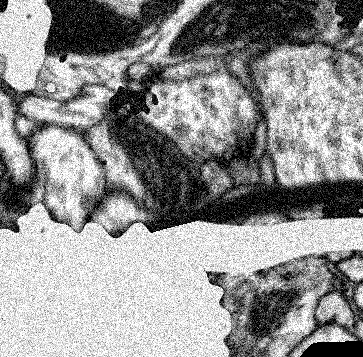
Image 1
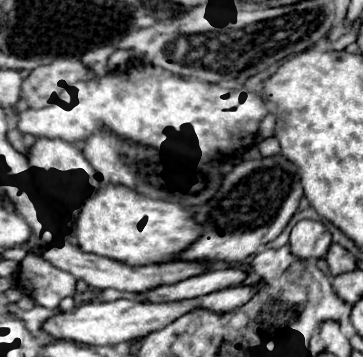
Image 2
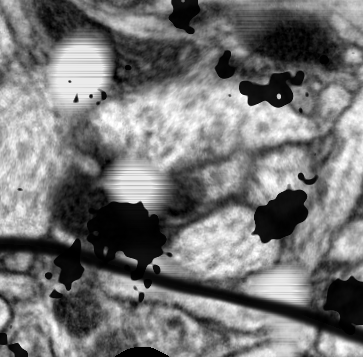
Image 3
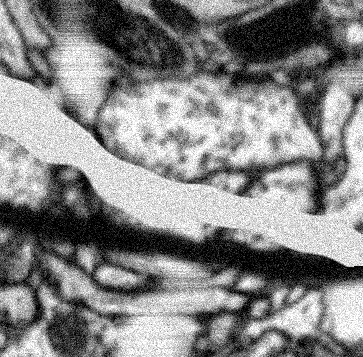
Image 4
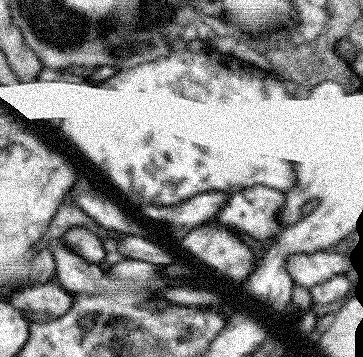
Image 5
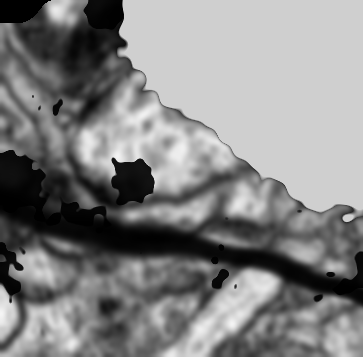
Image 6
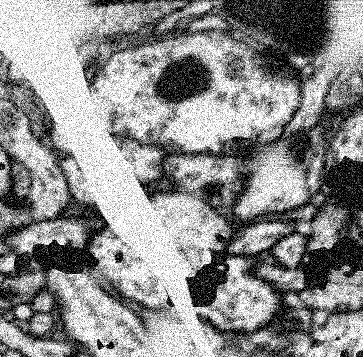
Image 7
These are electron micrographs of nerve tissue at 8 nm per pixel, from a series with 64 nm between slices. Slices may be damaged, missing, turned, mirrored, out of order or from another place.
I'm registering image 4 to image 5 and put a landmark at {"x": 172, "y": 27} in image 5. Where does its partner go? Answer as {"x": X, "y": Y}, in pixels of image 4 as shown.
{"x": 184, "y": 40}

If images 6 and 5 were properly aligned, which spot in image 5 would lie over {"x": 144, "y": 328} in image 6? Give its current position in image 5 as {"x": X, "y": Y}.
{"x": 150, "y": 339}

